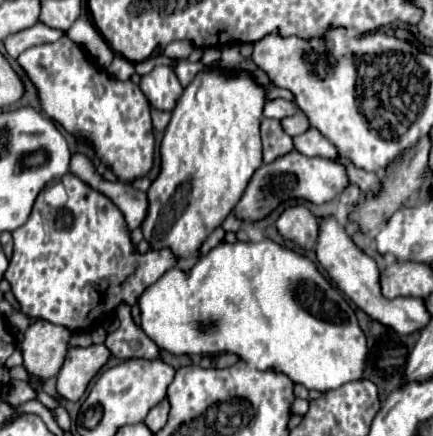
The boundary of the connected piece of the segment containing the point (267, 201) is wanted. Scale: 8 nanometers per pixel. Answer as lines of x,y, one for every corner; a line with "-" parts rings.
290,151
288,155
282,155
272,163
264,163
254,171
242,199
234,207
234,215
242,223
256,223
268,217
276,207
280,207
288,199
306,199
314,205
322,205
338,197
346,185
348,185
346,171
340,163
322,157
306,157
298,151

